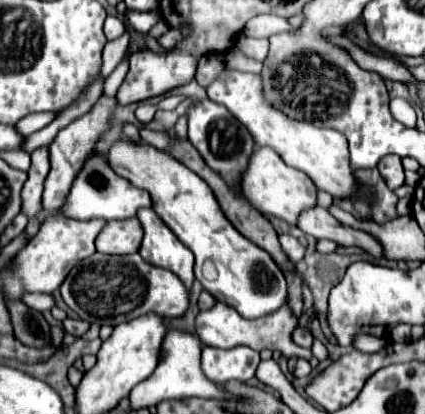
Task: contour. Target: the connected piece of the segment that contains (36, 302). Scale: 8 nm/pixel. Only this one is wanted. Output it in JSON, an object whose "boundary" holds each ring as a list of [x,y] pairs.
{"boundary":[[[25,292],[25,296],[21,296],[21,298],[23,298],[23,302],[25,302],[29,308],[39,310],[39,312],[49,310],[49,308],[55,306],[53,298],[51,298],[49,294],[41,294],[41,292]]]}

